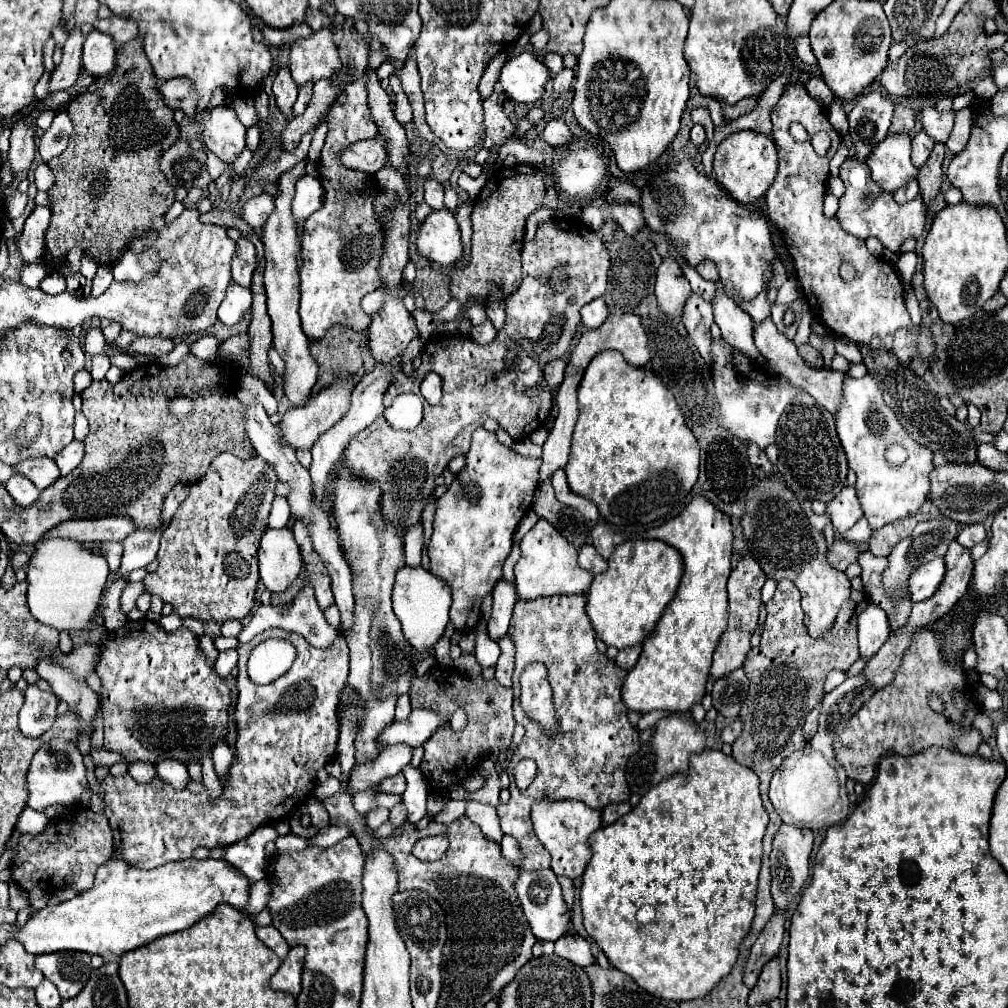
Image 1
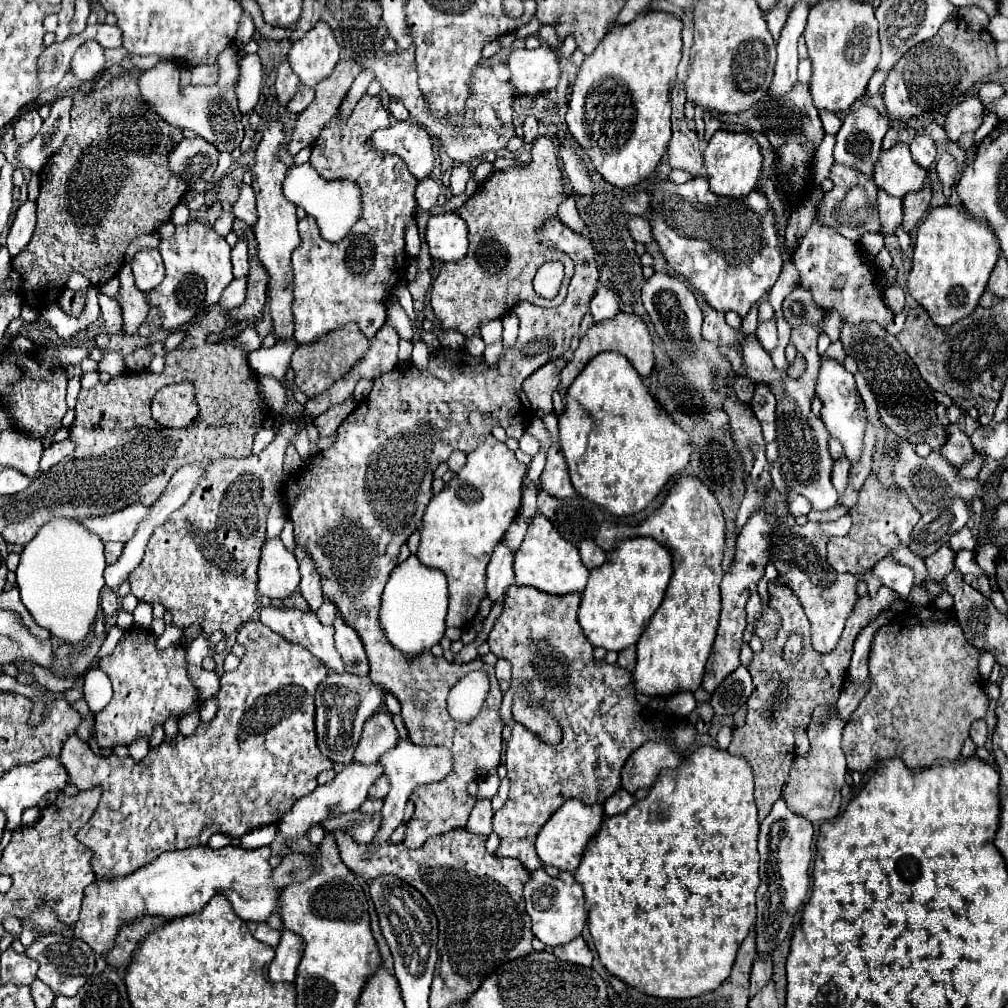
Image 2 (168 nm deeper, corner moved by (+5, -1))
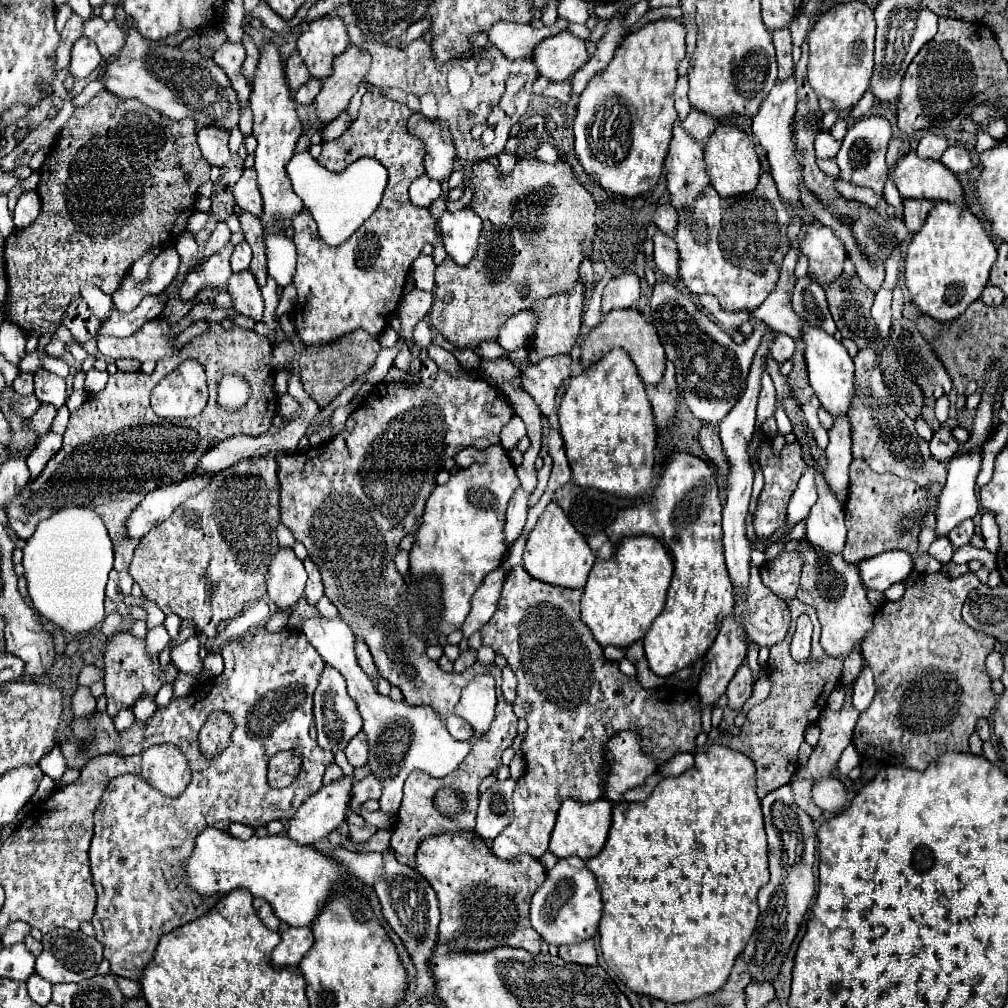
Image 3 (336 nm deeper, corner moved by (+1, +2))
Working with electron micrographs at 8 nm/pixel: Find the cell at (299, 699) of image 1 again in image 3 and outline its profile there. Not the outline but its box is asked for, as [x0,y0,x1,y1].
[58,626,334,982]

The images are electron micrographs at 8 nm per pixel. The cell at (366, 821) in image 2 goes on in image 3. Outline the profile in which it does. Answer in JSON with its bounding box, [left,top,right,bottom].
[348,816,376,842]

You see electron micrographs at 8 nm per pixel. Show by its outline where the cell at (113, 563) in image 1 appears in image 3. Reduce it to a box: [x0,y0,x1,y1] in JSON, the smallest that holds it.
[114,538,138,570]

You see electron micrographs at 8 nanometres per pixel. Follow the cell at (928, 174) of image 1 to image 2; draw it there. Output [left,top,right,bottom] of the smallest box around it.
[902,179,932,233]

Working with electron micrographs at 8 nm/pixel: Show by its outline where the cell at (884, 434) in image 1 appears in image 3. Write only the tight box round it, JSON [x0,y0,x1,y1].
[804,324,856,418]

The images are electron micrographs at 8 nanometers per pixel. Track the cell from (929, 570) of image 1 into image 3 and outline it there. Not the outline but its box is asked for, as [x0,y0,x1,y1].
[858,550,914,592]

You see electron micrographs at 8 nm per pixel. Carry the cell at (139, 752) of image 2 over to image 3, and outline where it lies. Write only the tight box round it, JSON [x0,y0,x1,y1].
[134,696,156,722]

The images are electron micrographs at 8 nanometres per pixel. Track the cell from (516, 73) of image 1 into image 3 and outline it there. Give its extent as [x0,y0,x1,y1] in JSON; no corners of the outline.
[532,32,586,82]

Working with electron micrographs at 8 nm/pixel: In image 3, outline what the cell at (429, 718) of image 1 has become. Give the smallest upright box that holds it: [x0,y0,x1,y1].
[344,732,368,768]

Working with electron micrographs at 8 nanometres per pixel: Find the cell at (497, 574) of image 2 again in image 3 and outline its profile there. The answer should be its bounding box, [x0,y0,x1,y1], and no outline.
[504,488,528,548]

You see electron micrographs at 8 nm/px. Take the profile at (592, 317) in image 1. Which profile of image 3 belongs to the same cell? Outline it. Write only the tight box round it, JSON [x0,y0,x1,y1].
[602,274,640,312]

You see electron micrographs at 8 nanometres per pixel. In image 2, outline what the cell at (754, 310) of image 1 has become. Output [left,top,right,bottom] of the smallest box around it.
[758,319,778,353]

